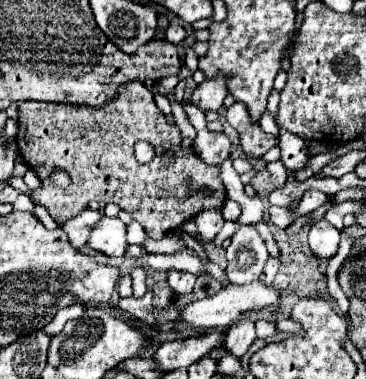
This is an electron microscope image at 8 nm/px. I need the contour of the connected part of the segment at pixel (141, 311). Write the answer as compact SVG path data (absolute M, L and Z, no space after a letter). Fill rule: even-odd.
M148 291L142 299L136 297L128 297L128 299L120 299L118 301L118 309L130 313L134 319L144 321L146 325L154 325L154 309L152 309L152 291Z

